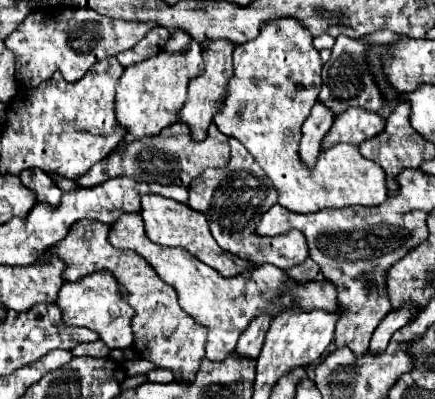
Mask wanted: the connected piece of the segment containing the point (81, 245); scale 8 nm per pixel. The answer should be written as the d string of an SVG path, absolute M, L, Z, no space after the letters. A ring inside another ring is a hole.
M78 220L78 224L72 224L70 232L66 234L66 238L62 238L54 248L52 252L56 256L60 256L66 264L66 270L64 270L64 278L68 282L74 282L82 276L88 276L88 274L94 274L94 272L100 272L100 270L108 270L110 274L114 274L126 302L134 308L136 316L132 318L132 330L134 330L134 344L132 344L132 350L136 356L140 358L146 358L150 360L152 364L156 364L158 368L166 368L170 370L174 376L176 376L176 382L190 382L194 380L196 372L198 372L198 366L200 366L200 360L204 358L204 344L206 344L206 336L208 336L208 330L198 324L190 314L182 312L178 300L176 300L176 292L174 288L170 288L168 284L164 284L158 274L154 272L154 268L136 252L132 250L116 250L114 246L108 244L106 236L108 236L108 230L110 226L108 224L98 224L98 220Z

